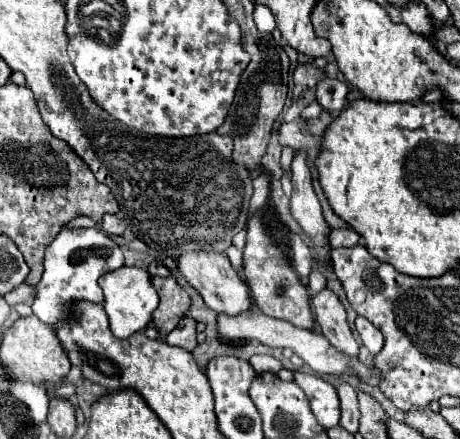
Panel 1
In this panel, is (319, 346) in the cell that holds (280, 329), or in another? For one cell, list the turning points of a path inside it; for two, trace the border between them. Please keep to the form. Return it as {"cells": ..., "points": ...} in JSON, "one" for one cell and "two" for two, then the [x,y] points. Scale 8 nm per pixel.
{"cells":"one","points":[[299,343]]}

